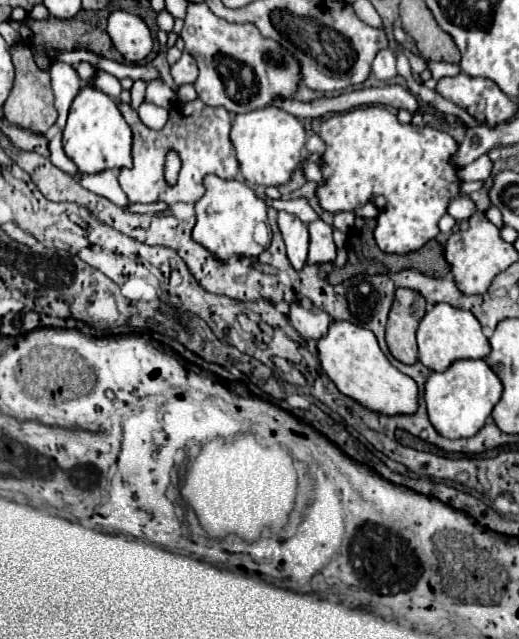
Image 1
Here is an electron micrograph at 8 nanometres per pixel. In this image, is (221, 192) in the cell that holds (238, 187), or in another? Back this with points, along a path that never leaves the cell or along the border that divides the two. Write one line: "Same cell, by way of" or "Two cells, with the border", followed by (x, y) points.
Same cell, by way of (231, 194)

